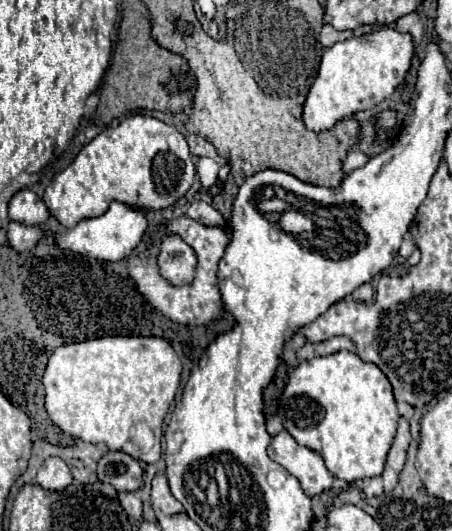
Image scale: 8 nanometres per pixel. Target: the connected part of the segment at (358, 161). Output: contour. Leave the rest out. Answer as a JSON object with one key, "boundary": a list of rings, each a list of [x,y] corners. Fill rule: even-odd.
{"boundary":[[[350,150],[348,156],[346,156],[346,160],[344,160],[344,172],[350,174],[350,172],[354,172],[356,168],[362,168],[366,162],[368,162],[368,158],[366,158],[362,152]]]}

